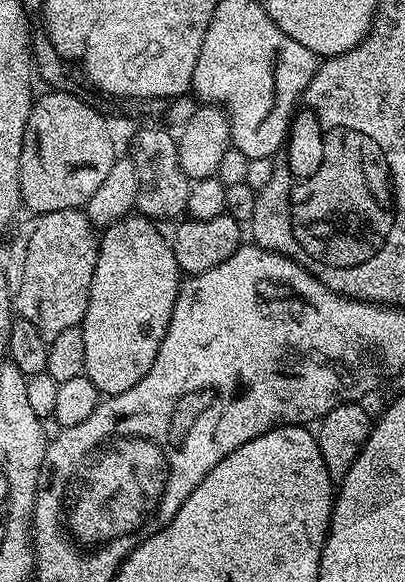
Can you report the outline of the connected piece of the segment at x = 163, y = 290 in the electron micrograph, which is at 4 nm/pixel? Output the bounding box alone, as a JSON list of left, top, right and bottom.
[82,215,181,394]

